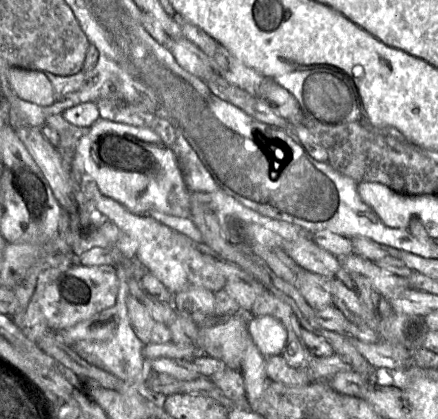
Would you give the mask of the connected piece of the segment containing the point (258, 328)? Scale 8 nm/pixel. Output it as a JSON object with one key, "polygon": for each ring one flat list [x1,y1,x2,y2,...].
{"polygon":[[249,316,247,329,250,340,265,357,281,355,287,340,287,331,276,318]]}

